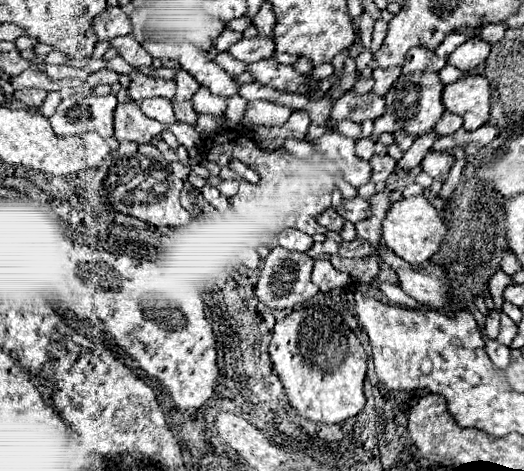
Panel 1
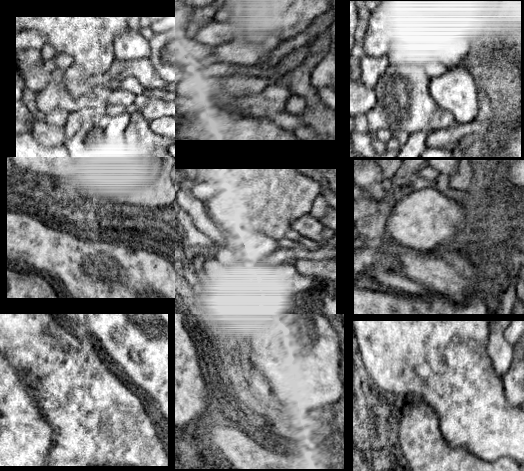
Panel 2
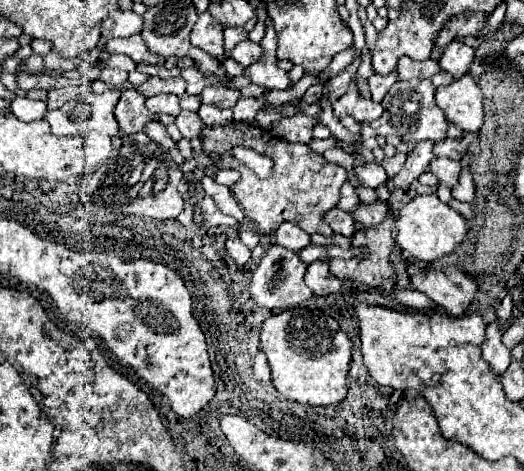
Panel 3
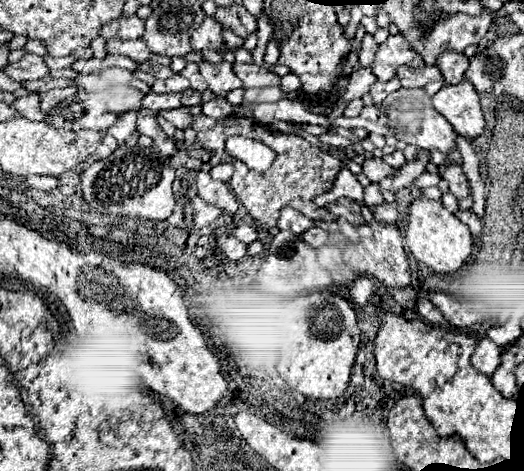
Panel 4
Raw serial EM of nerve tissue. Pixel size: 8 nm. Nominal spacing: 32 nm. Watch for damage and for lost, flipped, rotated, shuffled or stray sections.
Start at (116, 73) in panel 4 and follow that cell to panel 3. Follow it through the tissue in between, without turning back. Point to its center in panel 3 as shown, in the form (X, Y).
(118, 78)

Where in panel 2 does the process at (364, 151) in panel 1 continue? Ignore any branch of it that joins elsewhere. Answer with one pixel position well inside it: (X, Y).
(361, 143)

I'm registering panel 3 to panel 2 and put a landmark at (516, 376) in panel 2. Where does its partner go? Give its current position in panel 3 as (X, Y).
(515, 378)

